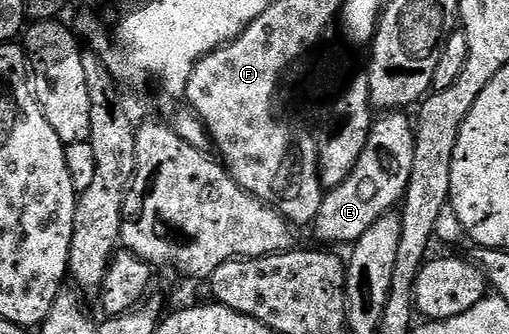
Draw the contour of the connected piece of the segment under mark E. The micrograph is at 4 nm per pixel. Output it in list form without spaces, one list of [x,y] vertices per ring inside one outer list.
[[[386,112],[375,121],[370,130],[370,139],[368,144],[364,144],[364,152],[360,152],[360,160],[356,160],[356,168],[339,186],[333,187],[323,197],[320,204],[320,212],[316,220],[312,223],[312,231],[322,242],[327,242],[327,247],[338,248],[341,242],[353,244],[380,220],[380,216],[391,213],[401,203],[402,198],[406,195],[408,180],[412,176],[412,156],[414,155],[414,126],[406,119],[407,115],[402,112]]]

